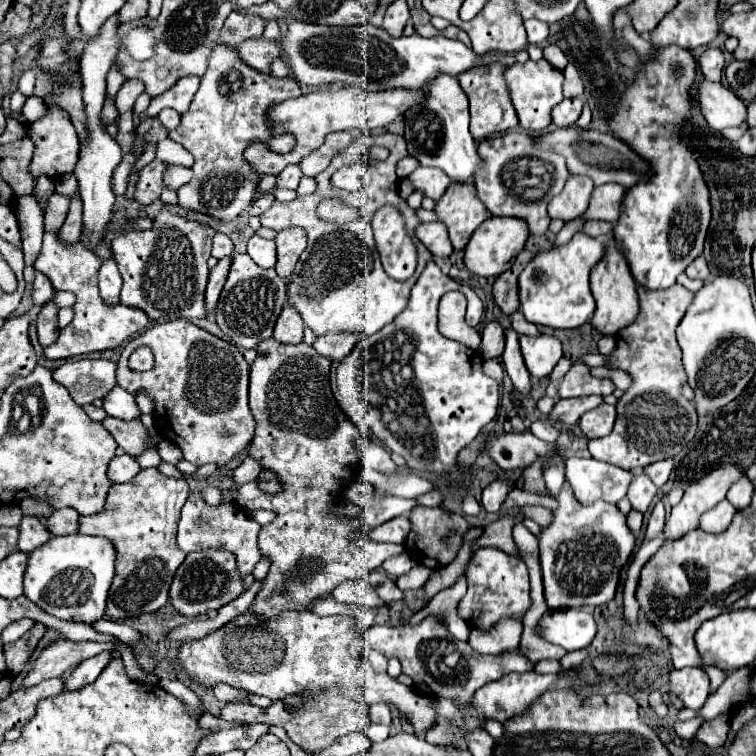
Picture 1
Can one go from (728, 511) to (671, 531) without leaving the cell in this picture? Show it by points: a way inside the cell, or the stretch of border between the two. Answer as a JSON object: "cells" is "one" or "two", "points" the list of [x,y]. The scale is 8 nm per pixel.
{"cells":"two","points":[[700,527],[700,519],[701,516],[705,514],[705,512],[708,512],[711,508],[714,508],[718,503],[726,502]]}

